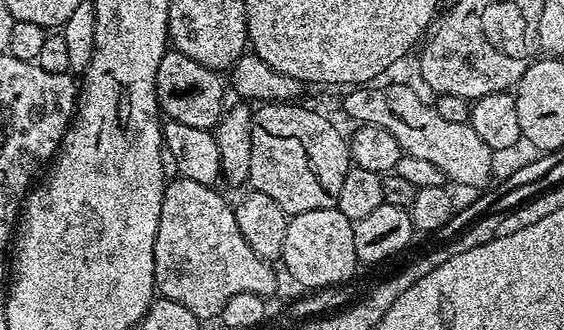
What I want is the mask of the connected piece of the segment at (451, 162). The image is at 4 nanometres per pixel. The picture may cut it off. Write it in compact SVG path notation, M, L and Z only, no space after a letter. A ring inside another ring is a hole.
M384 85L381 89L376 87L352 87L347 90L344 97L344 109L360 125L373 125L380 127L382 131L388 131L394 137L401 150L418 159L426 159L434 167L441 170L448 181L457 181L460 185L480 185L484 187L489 184L488 176L492 173L493 150L489 149L482 139L472 130L471 124L450 123L438 115L438 111L428 102L423 101L408 85Z

